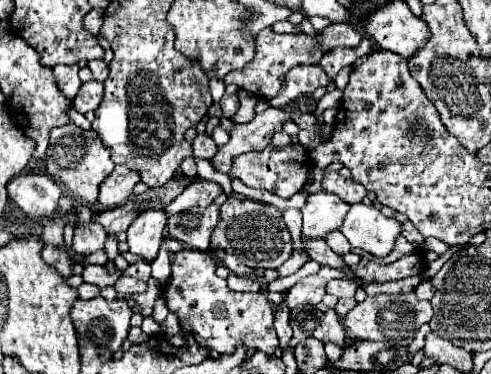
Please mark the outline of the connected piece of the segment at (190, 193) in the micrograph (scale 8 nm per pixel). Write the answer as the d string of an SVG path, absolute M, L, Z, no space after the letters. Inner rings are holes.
M197 180L191 183L183 194L179 194L167 210L167 214L179 214L189 210L191 206L205 208L214 202L215 198L223 192L218 183L209 180Z

